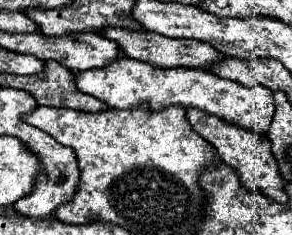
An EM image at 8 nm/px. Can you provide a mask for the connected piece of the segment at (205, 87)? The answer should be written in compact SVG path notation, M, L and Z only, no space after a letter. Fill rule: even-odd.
M118 57L118 61L112 61L112 65L106 65L104 69L74 73L74 83L82 93L104 101L108 107L130 109L138 103L148 103L154 111L164 109L168 105L196 107L228 123L246 129L256 129L260 133L266 133L274 115L272 91L266 87L246 87L230 79L220 79L218 75L204 69L156 69L146 61L136 61L130 57Z

